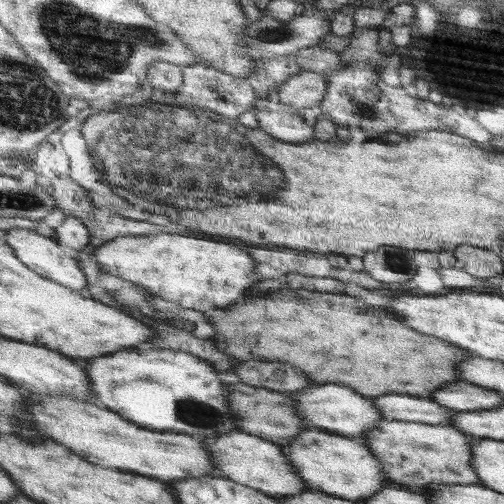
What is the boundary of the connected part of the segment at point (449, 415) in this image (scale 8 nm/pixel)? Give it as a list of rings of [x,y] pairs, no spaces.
[[[388,394],[374,396],[374,405],[380,409],[385,420],[448,425],[454,418],[454,409],[442,406],[428,398],[408,396],[408,394]]]

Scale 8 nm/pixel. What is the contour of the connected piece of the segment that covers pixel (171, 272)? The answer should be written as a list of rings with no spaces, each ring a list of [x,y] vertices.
[[[159,234],[122,236],[106,242],[94,255],[110,274],[139,284],[150,294],[180,302],[186,308],[212,310],[226,308],[246,298],[248,288],[258,280],[254,276],[256,261],[240,246],[214,242],[194,236]]]

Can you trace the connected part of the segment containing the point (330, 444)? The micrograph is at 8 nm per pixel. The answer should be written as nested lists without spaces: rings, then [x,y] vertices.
[[[310,428],[292,438],[282,450],[310,490],[358,502],[374,496],[386,486],[387,476],[383,464],[366,443],[354,438]]]

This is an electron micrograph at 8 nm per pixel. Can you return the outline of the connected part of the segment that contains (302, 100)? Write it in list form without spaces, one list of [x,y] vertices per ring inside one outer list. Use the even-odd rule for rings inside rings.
[[[304,71],[287,77],[276,90],[282,105],[302,110],[318,106],[328,89],[326,74]]]

